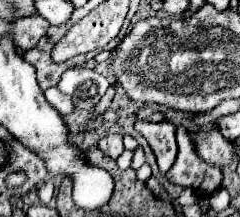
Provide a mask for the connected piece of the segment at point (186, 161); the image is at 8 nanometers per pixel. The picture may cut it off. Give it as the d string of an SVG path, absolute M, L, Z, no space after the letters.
M177 126L177 144L177 160L165 174L169 182L179 184L183 188L193 188L199 196L209 196L217 188L222 188L222 169L205 164L199 154L195 154L195 146L191 146L191 134L183 126Z

